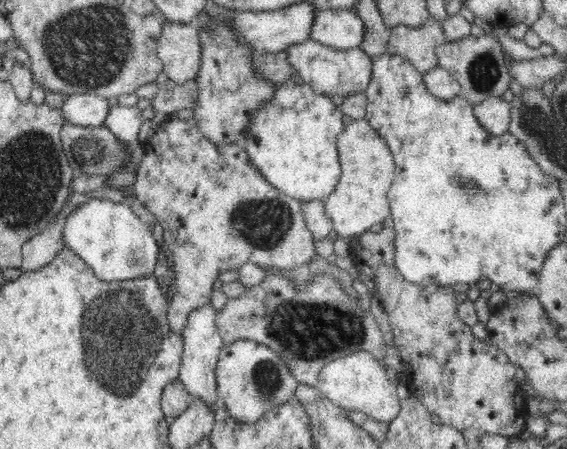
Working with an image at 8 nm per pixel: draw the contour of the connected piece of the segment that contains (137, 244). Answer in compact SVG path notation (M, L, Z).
M90 199L77 206L69 214L64 224L63 245L76 252L92 269L95 275L103 281L124 281L139 279L153 274L154 266L159 262L159 247L153 239L152 229L133 213L126 202L115 203L108 199Z

